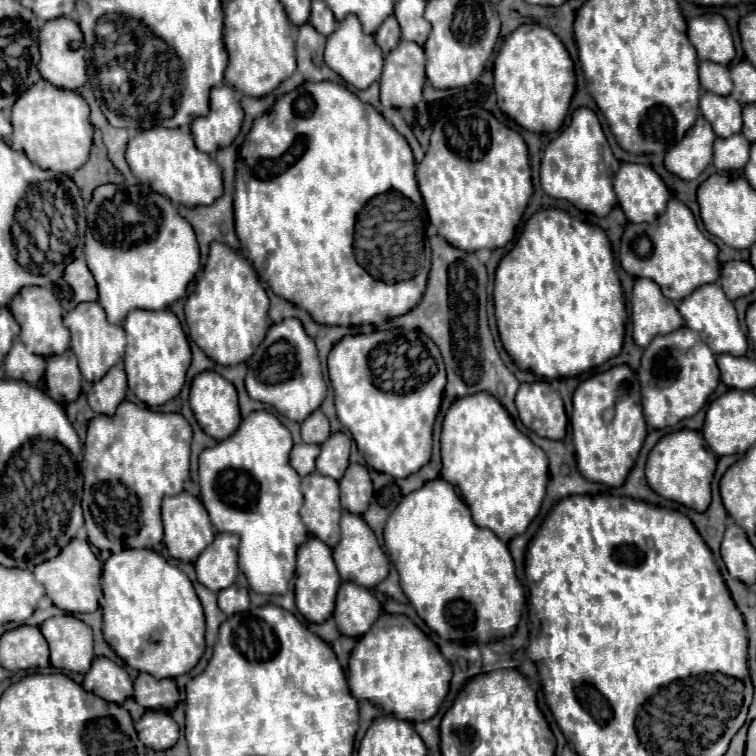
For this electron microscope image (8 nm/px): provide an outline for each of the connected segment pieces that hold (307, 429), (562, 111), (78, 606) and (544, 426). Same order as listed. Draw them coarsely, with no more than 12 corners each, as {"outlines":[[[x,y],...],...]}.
{"outlines":[[[316,410],[300,424],[306,444],[330,436],[328,418]],[[540,24],[504,38],[498,108],[530,132],[556,132],[574,62]],[[82,538],[34,568],[66,612],[94,612],[102,562]],[[548,382],[520,384],[526,428],[562,440],[569,418]]]}

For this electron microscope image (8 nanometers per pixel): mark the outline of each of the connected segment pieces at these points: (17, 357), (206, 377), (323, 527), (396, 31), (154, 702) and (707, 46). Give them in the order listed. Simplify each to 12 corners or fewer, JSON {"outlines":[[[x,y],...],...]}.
{"outlines":[[[16,340],[4,360],[6,378],[36,384],[44,358]],[[214,370],[194,376],[192,408],[216,440],[240,424],[236,388]],[[302,478],[300,516],[312,536],[340,540],[338,482]],[[394,14],[376,30],[376,44],[388,54],[400,42]],[[142,672],[134,700],[150,710],[174,710],[180,694],[172,678]],[[720,14],[688,22],[700,60],[730,64],[734,42]]]}

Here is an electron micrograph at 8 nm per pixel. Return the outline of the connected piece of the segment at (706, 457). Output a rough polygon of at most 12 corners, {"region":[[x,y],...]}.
{"region":[[696,430],[662,436],[648,486],[704,512],[718,456]]}

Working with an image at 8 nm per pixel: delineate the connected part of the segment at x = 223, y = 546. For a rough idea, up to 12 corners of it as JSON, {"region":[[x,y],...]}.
{"region":[[216,534],[194,562],[198,582],[214,592],[238,574],[236,536]]}

